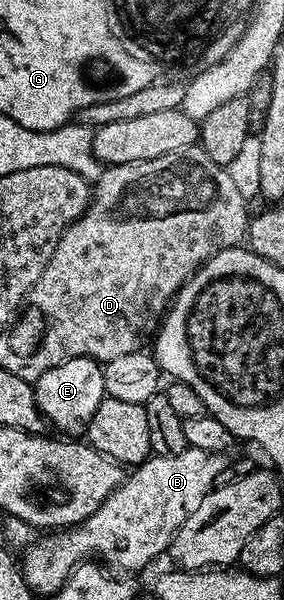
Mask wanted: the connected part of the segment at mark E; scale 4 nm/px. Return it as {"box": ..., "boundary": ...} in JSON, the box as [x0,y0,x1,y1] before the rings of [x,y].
{"box":[33,356,105,438],"boundary":[[[89,356],[71,358],[35,381],[33,393],[37,395],[37,404],[42,413],[50,421],[53,420],[62,428],[64,435],[77,438],[88,429],[91,418],[95,418],[95,410],[99,410],[99,402],[105,399],[105,383],[103,382],[104,367]]]}

